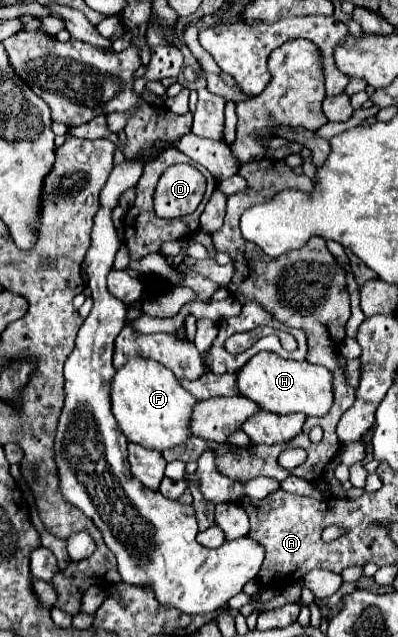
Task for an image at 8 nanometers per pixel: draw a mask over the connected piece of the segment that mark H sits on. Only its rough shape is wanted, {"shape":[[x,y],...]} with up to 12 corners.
{"shape":[[260,351],[240,395],[278,415],[326,415],[332,371]]}

